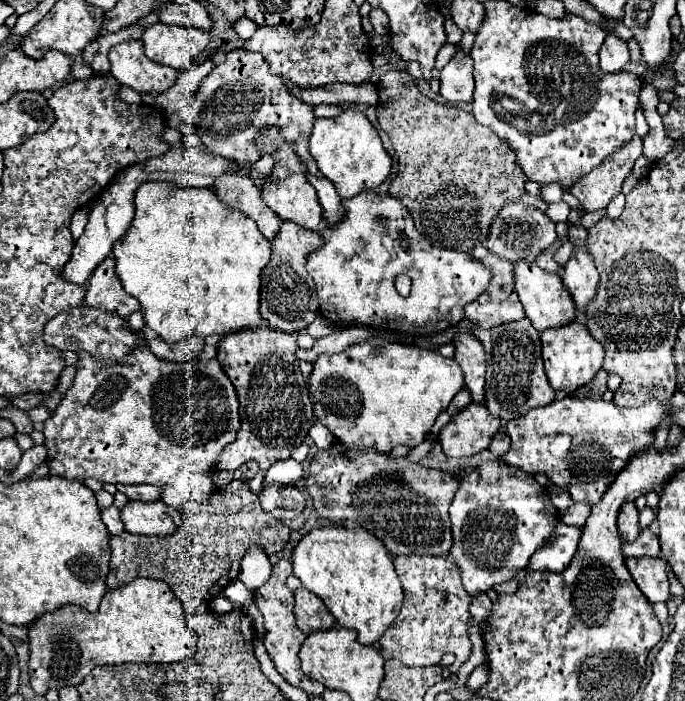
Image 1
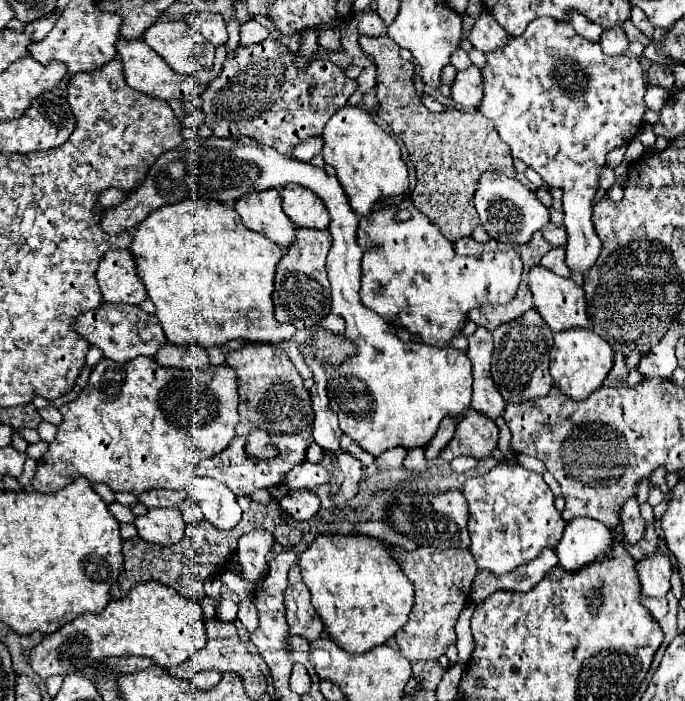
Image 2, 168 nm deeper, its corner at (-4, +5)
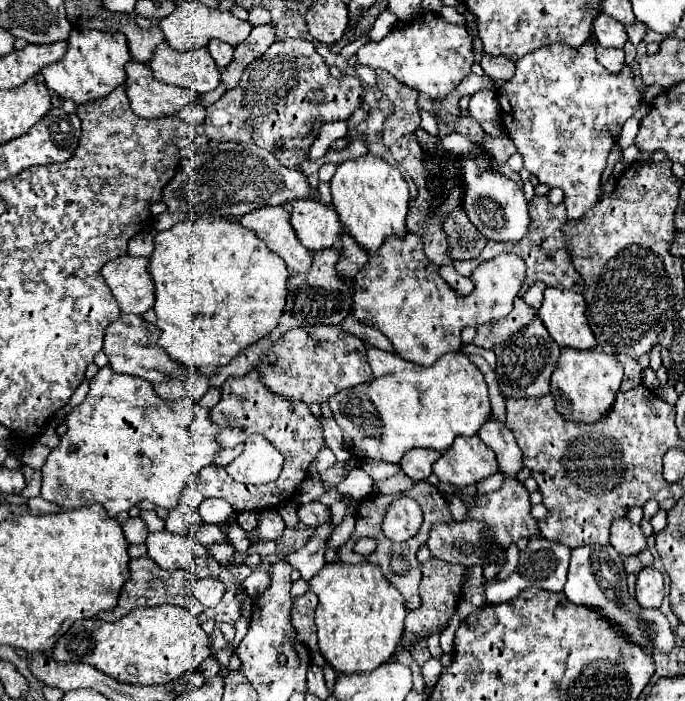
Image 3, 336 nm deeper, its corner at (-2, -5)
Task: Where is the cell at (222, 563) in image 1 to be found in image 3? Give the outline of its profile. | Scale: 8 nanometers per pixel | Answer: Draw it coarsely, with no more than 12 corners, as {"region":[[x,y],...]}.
{"region":[[151,558],[129,564],[113,618],[173,604],[203,612],[189,570],[161,570]]}

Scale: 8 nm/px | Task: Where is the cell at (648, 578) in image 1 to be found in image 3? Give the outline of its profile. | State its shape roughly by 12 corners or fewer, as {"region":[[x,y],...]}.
{"region":[[657,568],[637,576],[635,598],[645,608],[659,608],[663,576]]}

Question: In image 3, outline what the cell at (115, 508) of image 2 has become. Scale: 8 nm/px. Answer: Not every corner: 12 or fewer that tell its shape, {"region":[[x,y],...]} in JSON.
{"region":[[127,518],[123,534],[129,544],[145,544],[147,526],[141,518]]}

